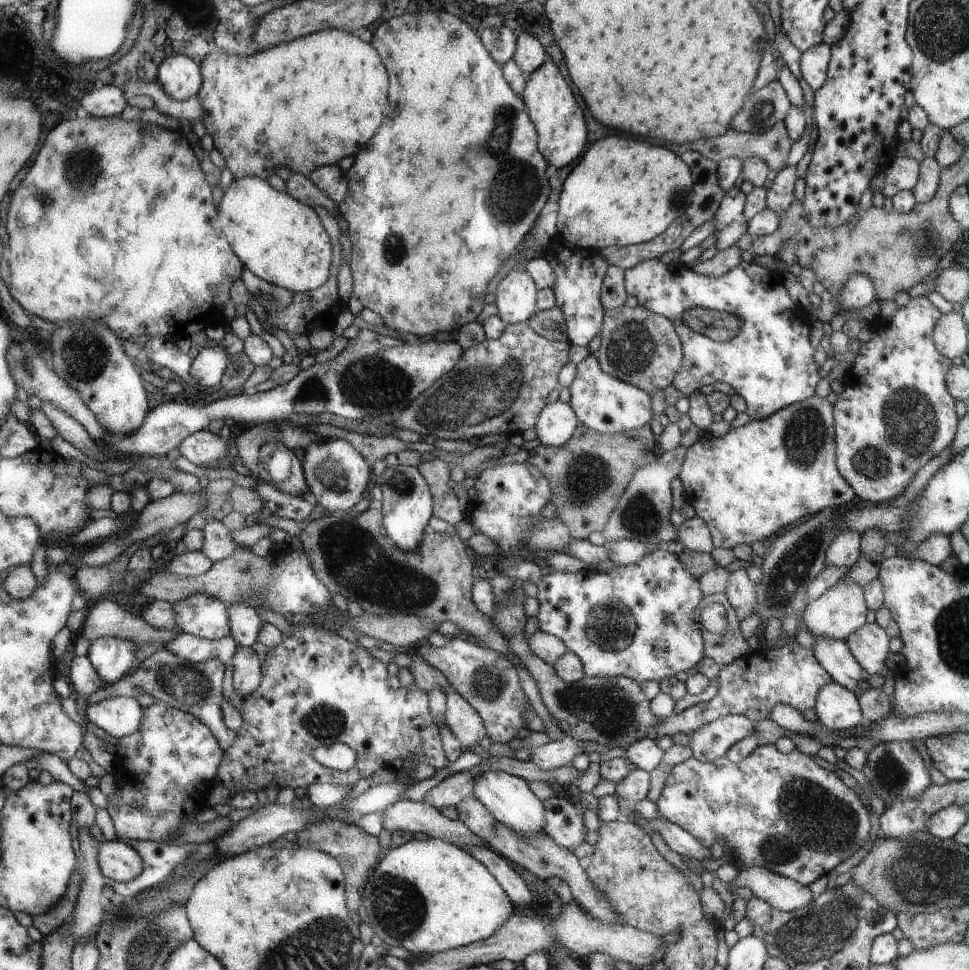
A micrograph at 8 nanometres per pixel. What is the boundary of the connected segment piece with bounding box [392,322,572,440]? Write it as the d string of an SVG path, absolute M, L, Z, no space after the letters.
M527 322L507 324L500 338L485 338L480 344L463 351L459 364L439 378L430 389L420 394L408 408L404 408L392 418L396 428L410 430L427 439L444 438L466 440L466 438L486 438L488 434L523 434L528 428L535 428L539 414L546 406L546 398L552 390L558 390L558 372L569 361L568 341L558 342L544 338Z

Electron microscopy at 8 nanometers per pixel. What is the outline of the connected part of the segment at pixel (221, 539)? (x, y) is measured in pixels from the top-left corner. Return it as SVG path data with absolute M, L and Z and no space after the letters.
M208 518L203 532L202 552L212 560L213 563L220 562L236 554L236 548L241 546L234 542L231 529L224 522Z

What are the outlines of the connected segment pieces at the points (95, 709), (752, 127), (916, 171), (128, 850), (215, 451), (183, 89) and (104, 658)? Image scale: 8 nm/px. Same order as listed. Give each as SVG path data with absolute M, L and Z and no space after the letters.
M126 696L106 698L98 704L85 707L82 713L86 721L92 721L92 724L117 740L142 729L145 716L138 700Z
M779 81L771 82L746 98L743 108L732 121L732 130L758 133L775 122L783 121L792 106L782 84Z
M896 157L889 163L884 174L882 194L884 198L892 198L903 190L911 190L920 178L920 164L910 157Z
M104 842L98 848L98 864L102 874L116 882L134 880L144 870L138 851L121 842Z
M208 430L194 432L184 438L176 449L182 456L198 466L211 466L228 455L228 439Z
M172 56L160 66L156 82L172 100L190 100L198 94L202 86L201 62L196 62L188 56Z
M119 635L91 641L86 656L106 685L126 677L126 673L133 668L139 644L132 642L132 638L120 638Z

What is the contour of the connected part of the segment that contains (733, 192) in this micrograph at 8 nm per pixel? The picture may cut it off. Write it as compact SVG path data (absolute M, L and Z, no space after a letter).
M732 186L724 195L714 220L716 249L721 251L734 245L742 235L747 233L747 222L744 218L746 195L740 188Z

